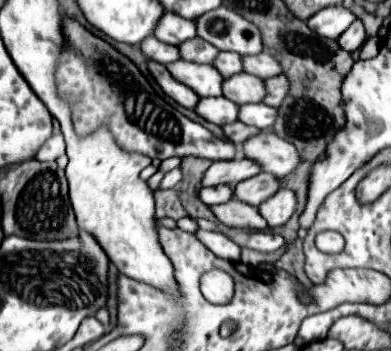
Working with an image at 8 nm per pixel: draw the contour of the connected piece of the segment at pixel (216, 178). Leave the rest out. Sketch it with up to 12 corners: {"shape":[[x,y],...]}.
{"shape":[[248,158],[210,164],[204,186],[236,186],[256,176],[260,166]]}

